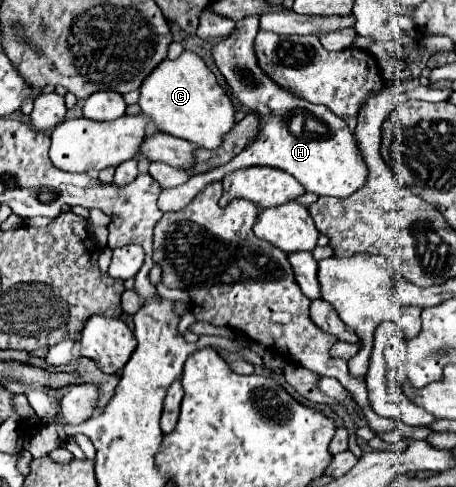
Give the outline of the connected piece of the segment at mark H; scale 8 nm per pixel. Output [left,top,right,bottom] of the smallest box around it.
[157,16,367,212]

